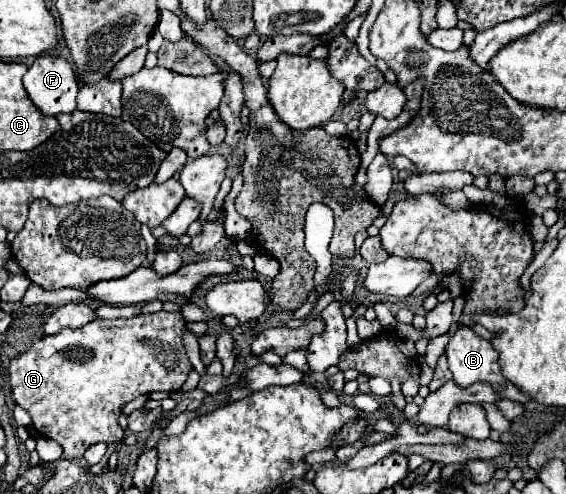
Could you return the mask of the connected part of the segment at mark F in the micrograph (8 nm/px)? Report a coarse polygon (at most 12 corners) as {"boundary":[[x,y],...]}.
{"boundary":[[39,56],[23,86],[45,116],[77,110],[79,84],[61,56]]}

